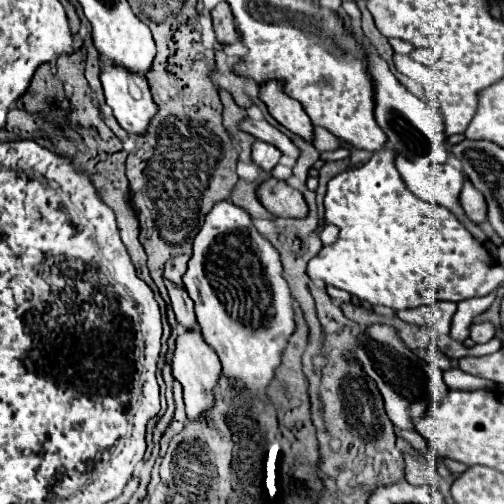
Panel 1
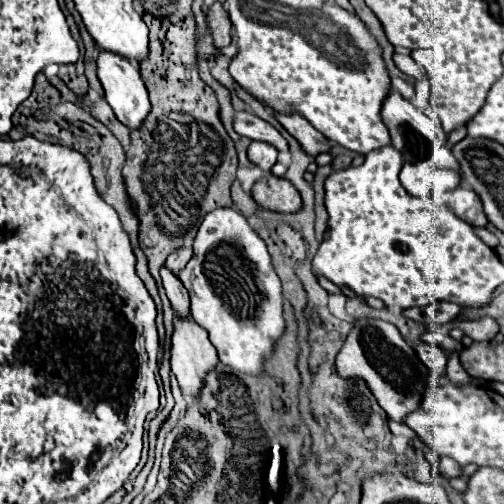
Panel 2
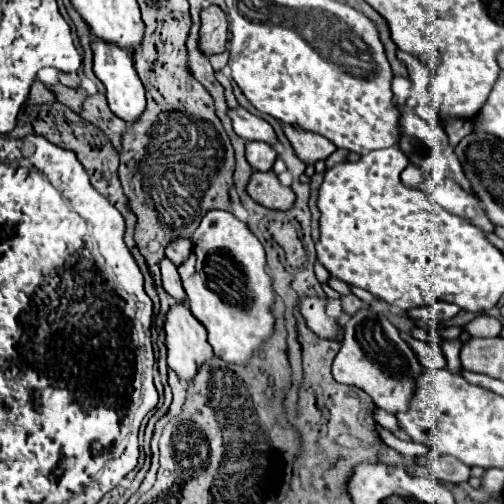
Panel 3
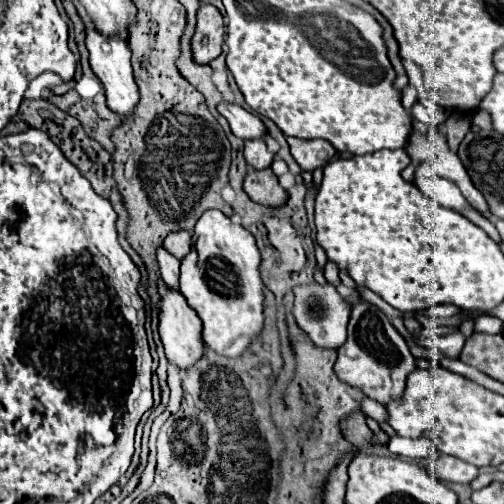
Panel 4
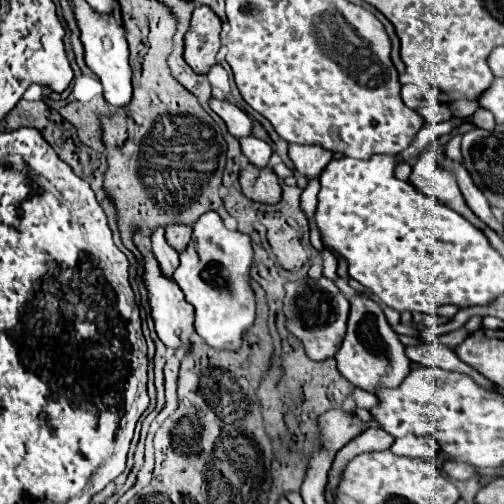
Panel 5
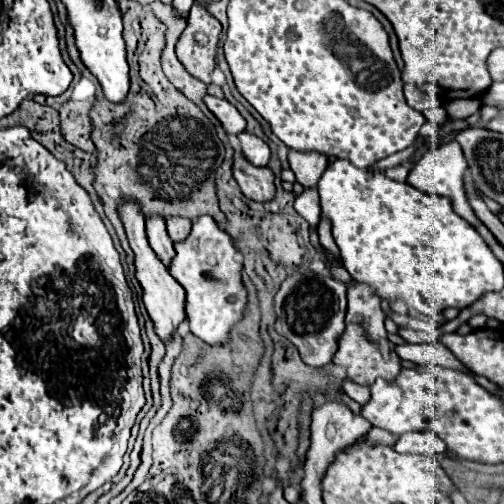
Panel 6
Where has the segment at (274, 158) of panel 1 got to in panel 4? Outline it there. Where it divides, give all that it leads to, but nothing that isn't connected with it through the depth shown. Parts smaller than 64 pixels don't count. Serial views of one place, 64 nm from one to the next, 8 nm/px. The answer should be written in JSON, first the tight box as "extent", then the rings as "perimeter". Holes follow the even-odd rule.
{"extent":[244,140,274,170],"perimeter":[[[244,140],[244,158],[252,168],[264,170],[272,164],[274,154],[266,148],[264,140]]]}

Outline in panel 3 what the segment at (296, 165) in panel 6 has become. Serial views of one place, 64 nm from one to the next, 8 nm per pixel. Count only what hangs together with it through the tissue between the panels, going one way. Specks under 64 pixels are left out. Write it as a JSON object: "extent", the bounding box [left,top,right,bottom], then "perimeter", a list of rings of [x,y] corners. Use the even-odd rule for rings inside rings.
{"extent":[284,128,336,164],"perimeter":[[[284,128],[284,134],[290,140],[296,156],[304,164],[316,164],[318,160],[326,160],[336,150],[336,146],[328,138],[316,136],[312,132],[300,132],[294,128]]]}

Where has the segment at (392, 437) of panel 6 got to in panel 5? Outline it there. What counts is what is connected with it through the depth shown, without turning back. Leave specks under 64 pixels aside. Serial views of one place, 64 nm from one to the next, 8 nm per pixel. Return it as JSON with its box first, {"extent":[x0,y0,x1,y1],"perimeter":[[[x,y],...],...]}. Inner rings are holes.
{"extent":[326,428,394,502],"perimeter":[[[368,428],[366,432],[356,436],[356,440],[346,444],[336,454],[336,460],[332,464],[332,470],[330,470],[330,476],[328,476],[328,486],[326,486],[326,500],[328,502],[332,500],[332,494],[336,490],[336,480],[340,480],[342,468],[344,468],[344,464],[348,464],[350,458],[354,458],[362,452],[368,452],[368,450],[386,450],[392,444],[394,444],[394,438],[388,432],[384,432],[382,428]]]}

